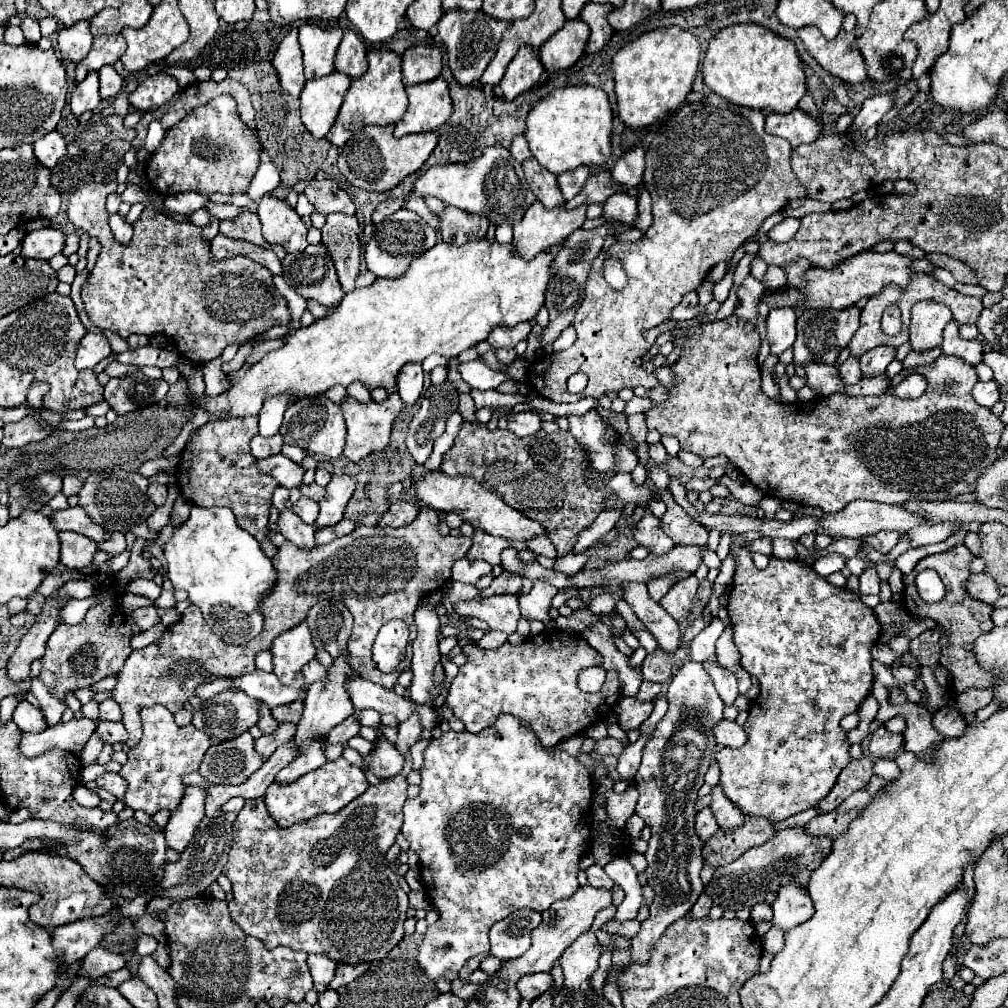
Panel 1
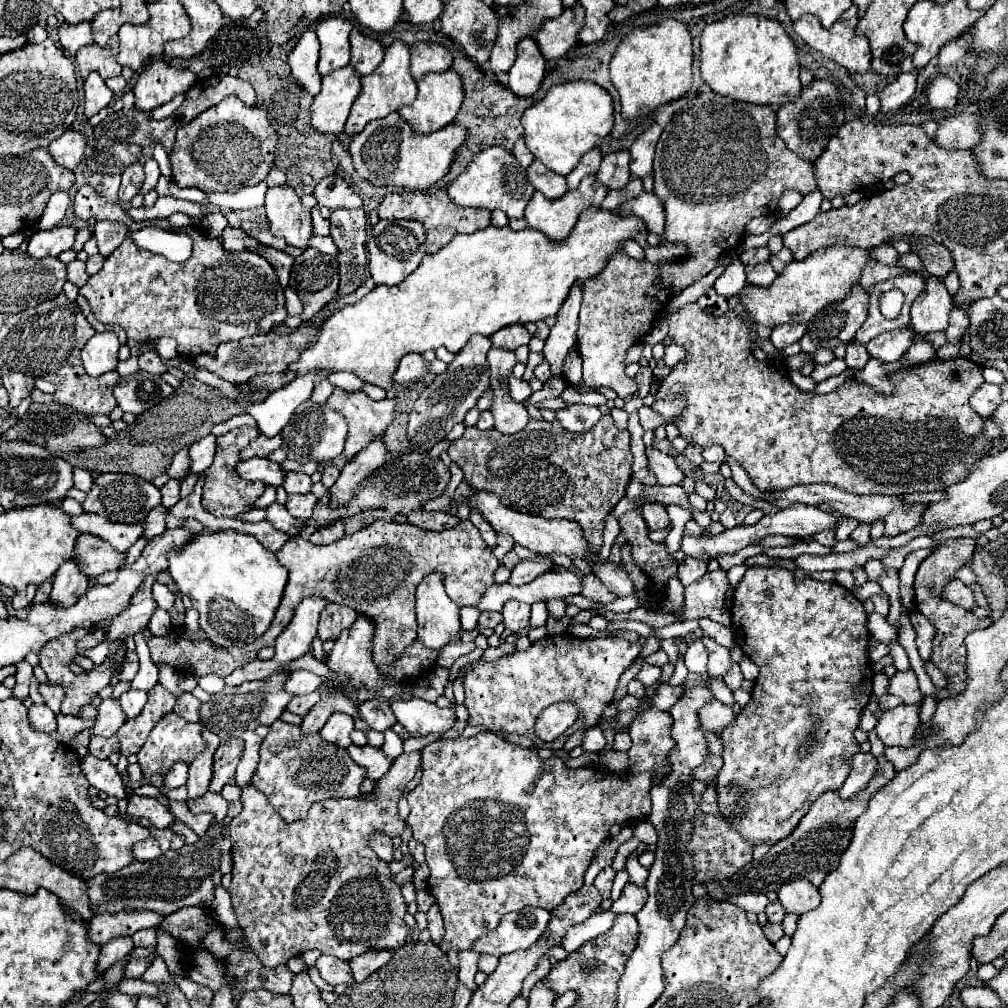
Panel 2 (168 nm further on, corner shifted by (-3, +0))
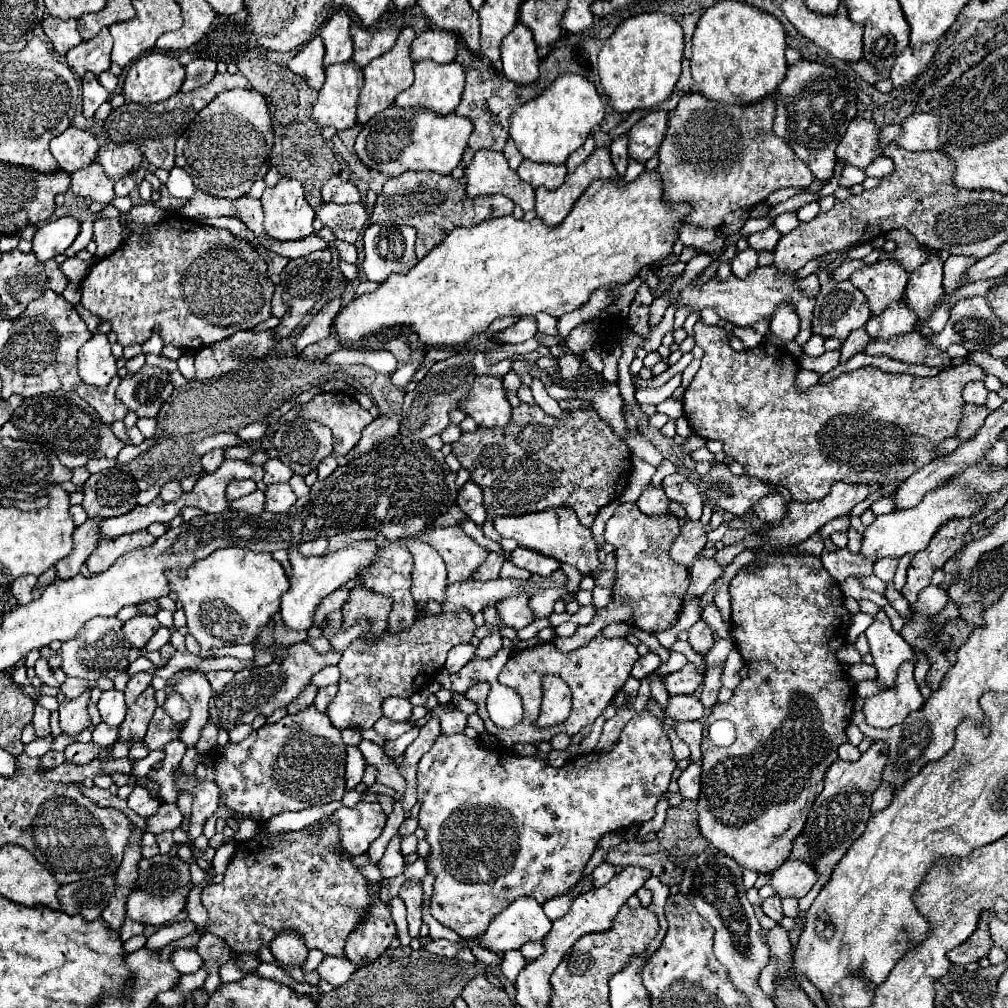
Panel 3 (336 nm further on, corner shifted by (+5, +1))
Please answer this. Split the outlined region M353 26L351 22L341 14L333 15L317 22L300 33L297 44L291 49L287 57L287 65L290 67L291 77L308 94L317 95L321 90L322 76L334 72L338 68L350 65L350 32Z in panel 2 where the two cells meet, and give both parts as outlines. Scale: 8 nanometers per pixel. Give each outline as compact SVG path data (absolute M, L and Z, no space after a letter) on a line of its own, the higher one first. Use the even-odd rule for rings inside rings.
M341 14L325 18L313 26L320 43L318 71L325 76L338 68L350 65L351 22Z
M313 27L300 33L297 44L287 57L291 77L308 94L317 95L321 90L322 77L318 71L320 43Z

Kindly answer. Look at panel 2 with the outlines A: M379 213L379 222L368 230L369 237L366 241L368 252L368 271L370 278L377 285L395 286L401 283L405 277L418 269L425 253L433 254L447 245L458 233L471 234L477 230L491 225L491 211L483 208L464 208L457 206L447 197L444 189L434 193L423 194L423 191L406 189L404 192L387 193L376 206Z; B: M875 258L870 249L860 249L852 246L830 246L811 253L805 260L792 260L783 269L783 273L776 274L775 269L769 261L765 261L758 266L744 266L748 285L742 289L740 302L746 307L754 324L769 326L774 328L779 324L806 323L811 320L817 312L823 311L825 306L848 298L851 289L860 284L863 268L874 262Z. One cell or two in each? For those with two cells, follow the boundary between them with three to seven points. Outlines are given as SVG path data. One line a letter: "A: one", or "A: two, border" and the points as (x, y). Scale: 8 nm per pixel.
A: two, border (380, 219), (416, 219), (424, 229), (426, 252)
B: two, border (778, 275), (769, 286), (748, 285)

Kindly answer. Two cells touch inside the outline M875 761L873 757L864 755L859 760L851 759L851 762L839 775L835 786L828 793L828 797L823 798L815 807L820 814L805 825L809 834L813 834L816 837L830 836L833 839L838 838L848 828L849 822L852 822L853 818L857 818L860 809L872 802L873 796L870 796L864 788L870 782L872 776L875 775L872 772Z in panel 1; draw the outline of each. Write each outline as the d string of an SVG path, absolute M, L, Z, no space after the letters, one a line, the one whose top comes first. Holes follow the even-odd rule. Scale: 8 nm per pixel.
M862 756L859 760L851 759L851 762L842 770L835 786L815 807L821 813L827 813L835 809L840 803L855 794L857 790L864 789L875 774L873 766L875 759L870 756Z
M865 789L857 790L830 812L820 812L819 816L805 825L805 828L809 834L816 837L830 836L836 839L848 828L849 822L857 818L860 809L872 802L872 798L873 796L870 796Z

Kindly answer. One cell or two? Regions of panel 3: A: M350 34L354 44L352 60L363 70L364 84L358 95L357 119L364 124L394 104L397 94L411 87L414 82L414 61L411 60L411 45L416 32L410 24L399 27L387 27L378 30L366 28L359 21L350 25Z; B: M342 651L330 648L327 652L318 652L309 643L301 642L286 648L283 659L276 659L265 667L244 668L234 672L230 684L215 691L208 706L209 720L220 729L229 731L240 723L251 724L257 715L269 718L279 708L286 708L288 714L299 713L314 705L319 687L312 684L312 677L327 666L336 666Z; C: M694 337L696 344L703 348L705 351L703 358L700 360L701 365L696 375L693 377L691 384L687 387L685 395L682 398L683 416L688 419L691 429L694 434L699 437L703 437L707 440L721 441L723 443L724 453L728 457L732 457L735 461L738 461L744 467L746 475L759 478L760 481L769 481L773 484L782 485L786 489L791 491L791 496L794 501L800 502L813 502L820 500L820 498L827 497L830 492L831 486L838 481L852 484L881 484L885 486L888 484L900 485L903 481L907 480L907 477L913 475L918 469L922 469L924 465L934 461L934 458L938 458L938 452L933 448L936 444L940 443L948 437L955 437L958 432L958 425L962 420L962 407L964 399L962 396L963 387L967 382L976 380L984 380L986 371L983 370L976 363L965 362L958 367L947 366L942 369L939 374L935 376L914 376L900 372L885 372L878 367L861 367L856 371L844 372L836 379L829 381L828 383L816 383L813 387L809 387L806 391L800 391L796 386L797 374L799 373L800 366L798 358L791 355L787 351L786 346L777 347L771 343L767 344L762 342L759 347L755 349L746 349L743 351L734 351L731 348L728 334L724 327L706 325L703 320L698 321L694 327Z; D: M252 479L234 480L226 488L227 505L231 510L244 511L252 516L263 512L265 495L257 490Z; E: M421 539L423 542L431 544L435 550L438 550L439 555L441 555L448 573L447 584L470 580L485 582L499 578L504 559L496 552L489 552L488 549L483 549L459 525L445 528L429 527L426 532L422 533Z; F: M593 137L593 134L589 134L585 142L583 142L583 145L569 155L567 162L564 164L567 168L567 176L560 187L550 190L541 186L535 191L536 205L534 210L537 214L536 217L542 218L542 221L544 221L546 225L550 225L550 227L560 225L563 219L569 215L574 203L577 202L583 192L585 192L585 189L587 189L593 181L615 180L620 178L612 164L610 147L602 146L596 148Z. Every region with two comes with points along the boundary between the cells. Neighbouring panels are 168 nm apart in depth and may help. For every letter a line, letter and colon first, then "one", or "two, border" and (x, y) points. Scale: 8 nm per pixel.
A: two, border (402, 28), (390, 49), (361, 67)
B: two, border (311, 684), (308, 684), (286, 707)
C: one
D: two, border (256, 490), (242, 496), (228, 501)
E: two, border (489, 552), (486, 559), (472, 573), (470, 579)
F: two, border (595, 147), (572, 172), (567, 174)

